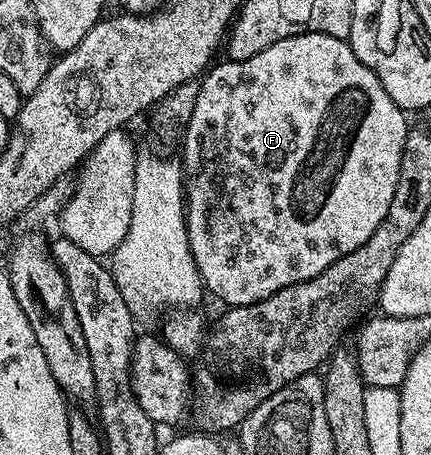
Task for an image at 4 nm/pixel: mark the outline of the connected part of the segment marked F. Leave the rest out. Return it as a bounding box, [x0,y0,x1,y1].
[182,32,410,308]

